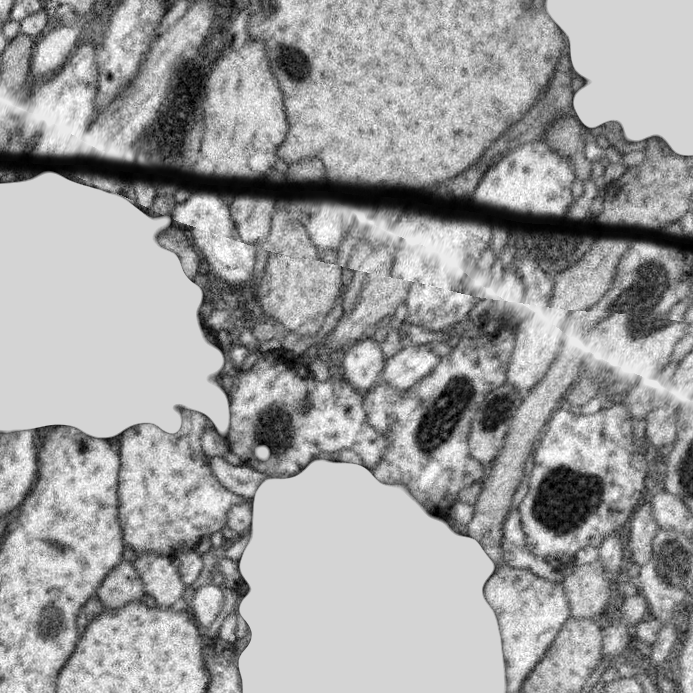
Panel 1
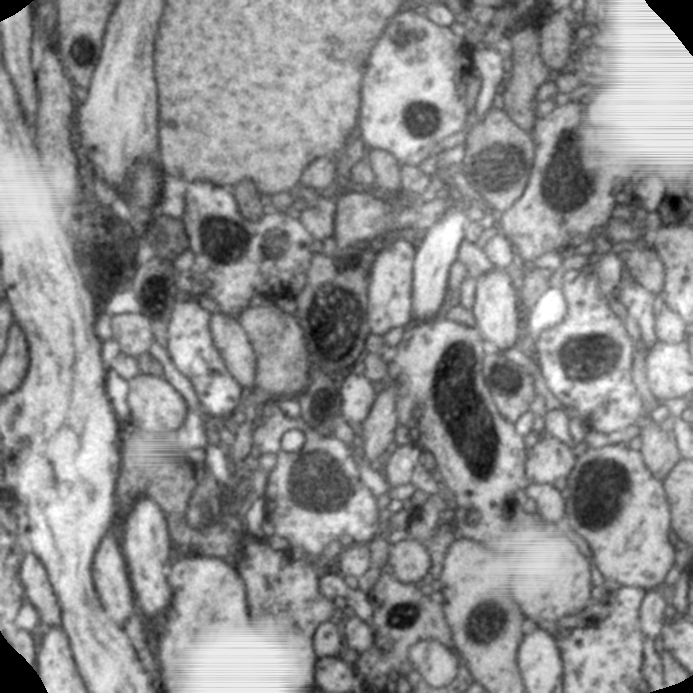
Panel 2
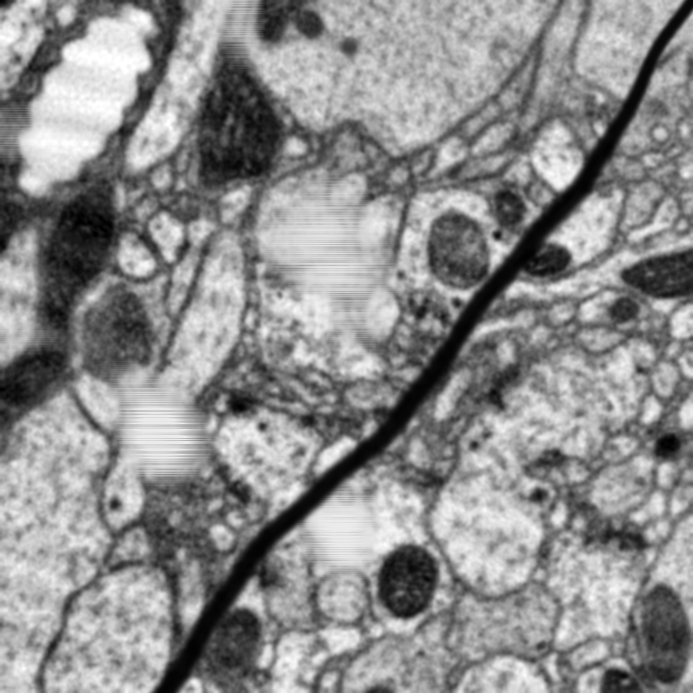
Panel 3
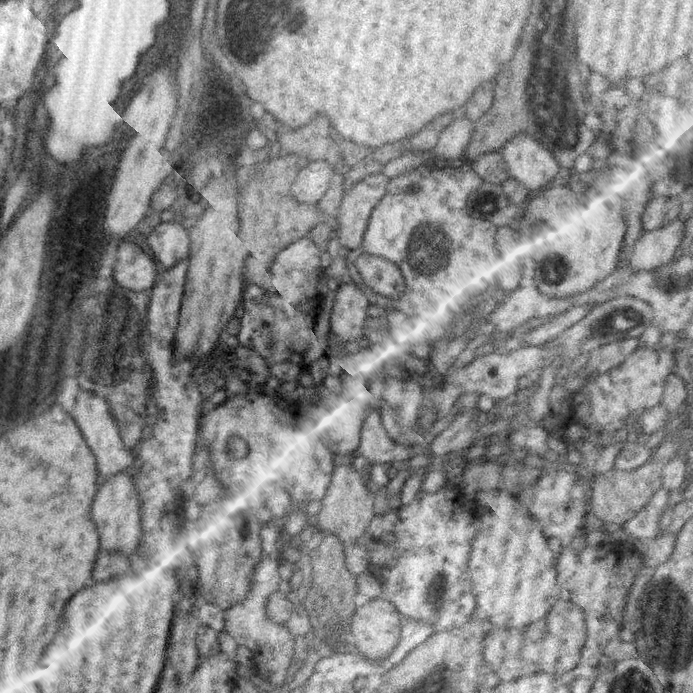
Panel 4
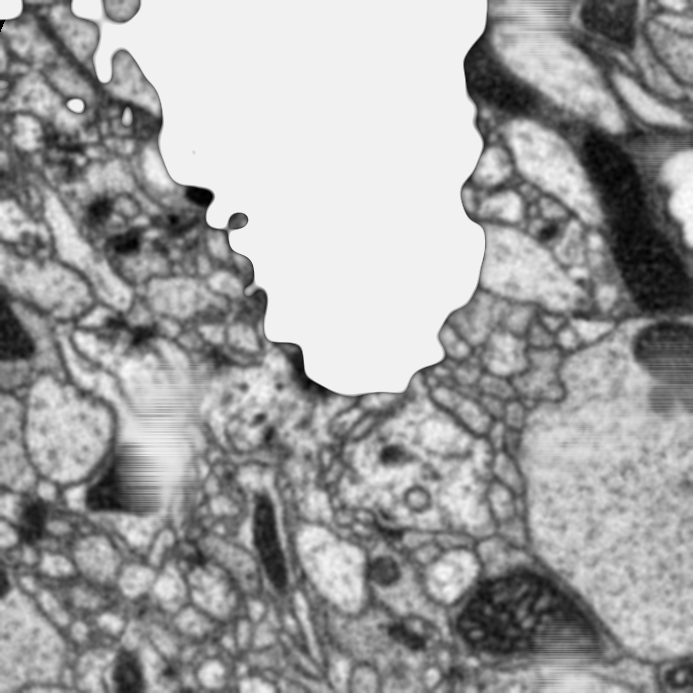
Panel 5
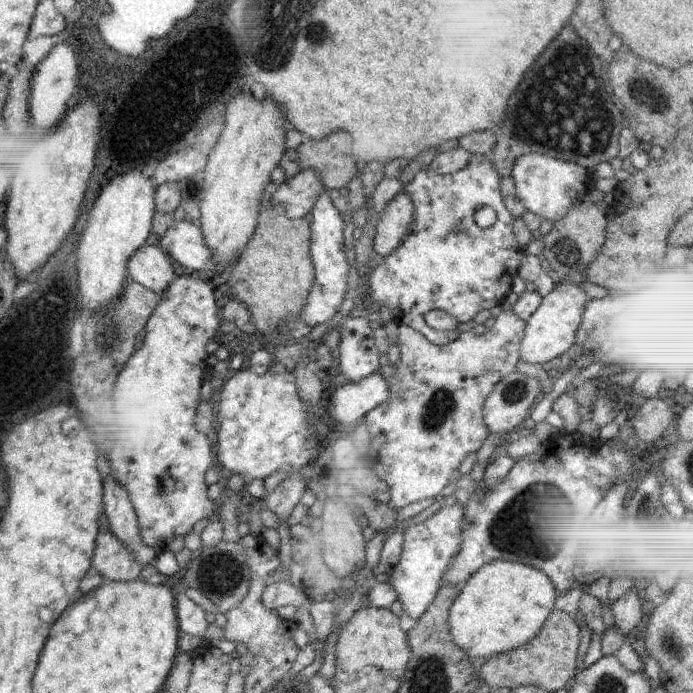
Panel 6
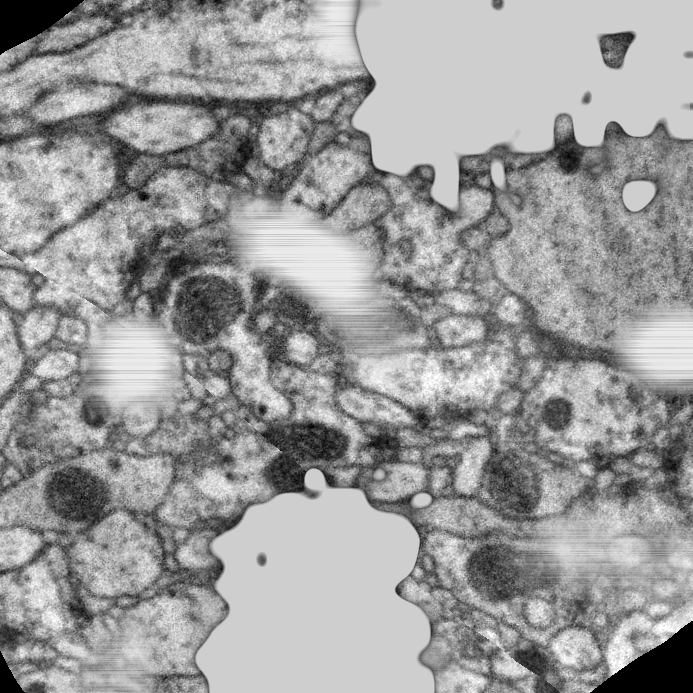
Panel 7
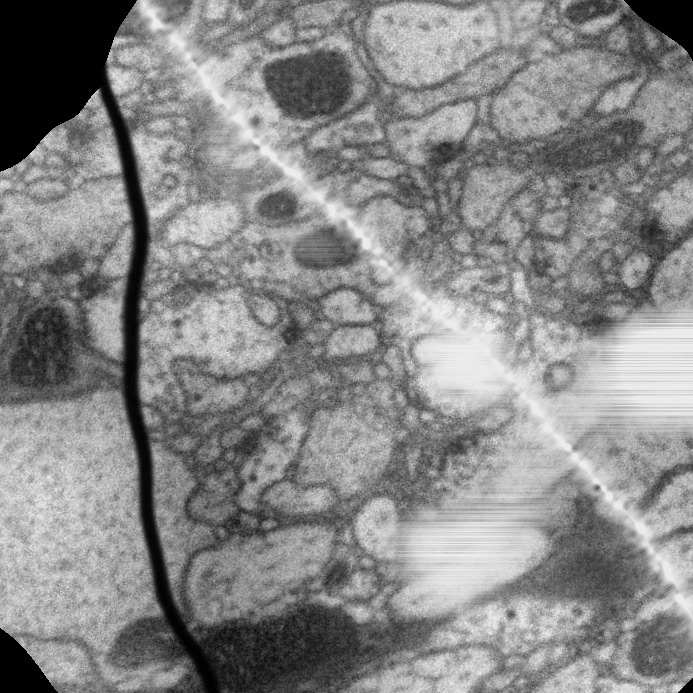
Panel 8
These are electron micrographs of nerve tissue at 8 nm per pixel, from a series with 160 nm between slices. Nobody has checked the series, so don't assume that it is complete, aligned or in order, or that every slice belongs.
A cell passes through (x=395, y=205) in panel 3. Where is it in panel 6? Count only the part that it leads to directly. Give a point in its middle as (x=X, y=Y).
(x=395, y=222)

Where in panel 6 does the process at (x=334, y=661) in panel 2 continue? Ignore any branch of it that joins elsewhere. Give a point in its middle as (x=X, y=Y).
(x=122, y=518)

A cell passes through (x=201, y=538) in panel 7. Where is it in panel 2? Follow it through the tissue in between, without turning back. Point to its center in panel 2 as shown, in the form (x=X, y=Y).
(x=550, y=501)

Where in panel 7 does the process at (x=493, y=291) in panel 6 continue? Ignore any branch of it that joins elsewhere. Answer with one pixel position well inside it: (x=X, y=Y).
(x=454, y=382)

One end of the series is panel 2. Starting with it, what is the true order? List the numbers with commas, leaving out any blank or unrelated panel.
2, 7, 1, 8, 6, 5, 4, 3

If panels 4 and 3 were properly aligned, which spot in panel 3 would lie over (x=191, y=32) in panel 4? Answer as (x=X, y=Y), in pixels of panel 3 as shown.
(x=213, y=41)

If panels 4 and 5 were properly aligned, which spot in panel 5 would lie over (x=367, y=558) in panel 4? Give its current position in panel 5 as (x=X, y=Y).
(x=142, y=302)

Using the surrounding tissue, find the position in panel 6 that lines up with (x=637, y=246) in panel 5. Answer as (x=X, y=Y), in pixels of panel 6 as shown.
(x=176, y=99)

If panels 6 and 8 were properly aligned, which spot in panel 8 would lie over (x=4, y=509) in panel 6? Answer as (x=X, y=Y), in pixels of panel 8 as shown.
(x=691, y=473)

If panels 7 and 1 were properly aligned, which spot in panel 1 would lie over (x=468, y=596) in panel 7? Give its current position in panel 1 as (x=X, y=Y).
(x=643, y=359)

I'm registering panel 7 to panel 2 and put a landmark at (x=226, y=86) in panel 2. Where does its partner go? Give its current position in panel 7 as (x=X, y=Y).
(x=596, y=220)

